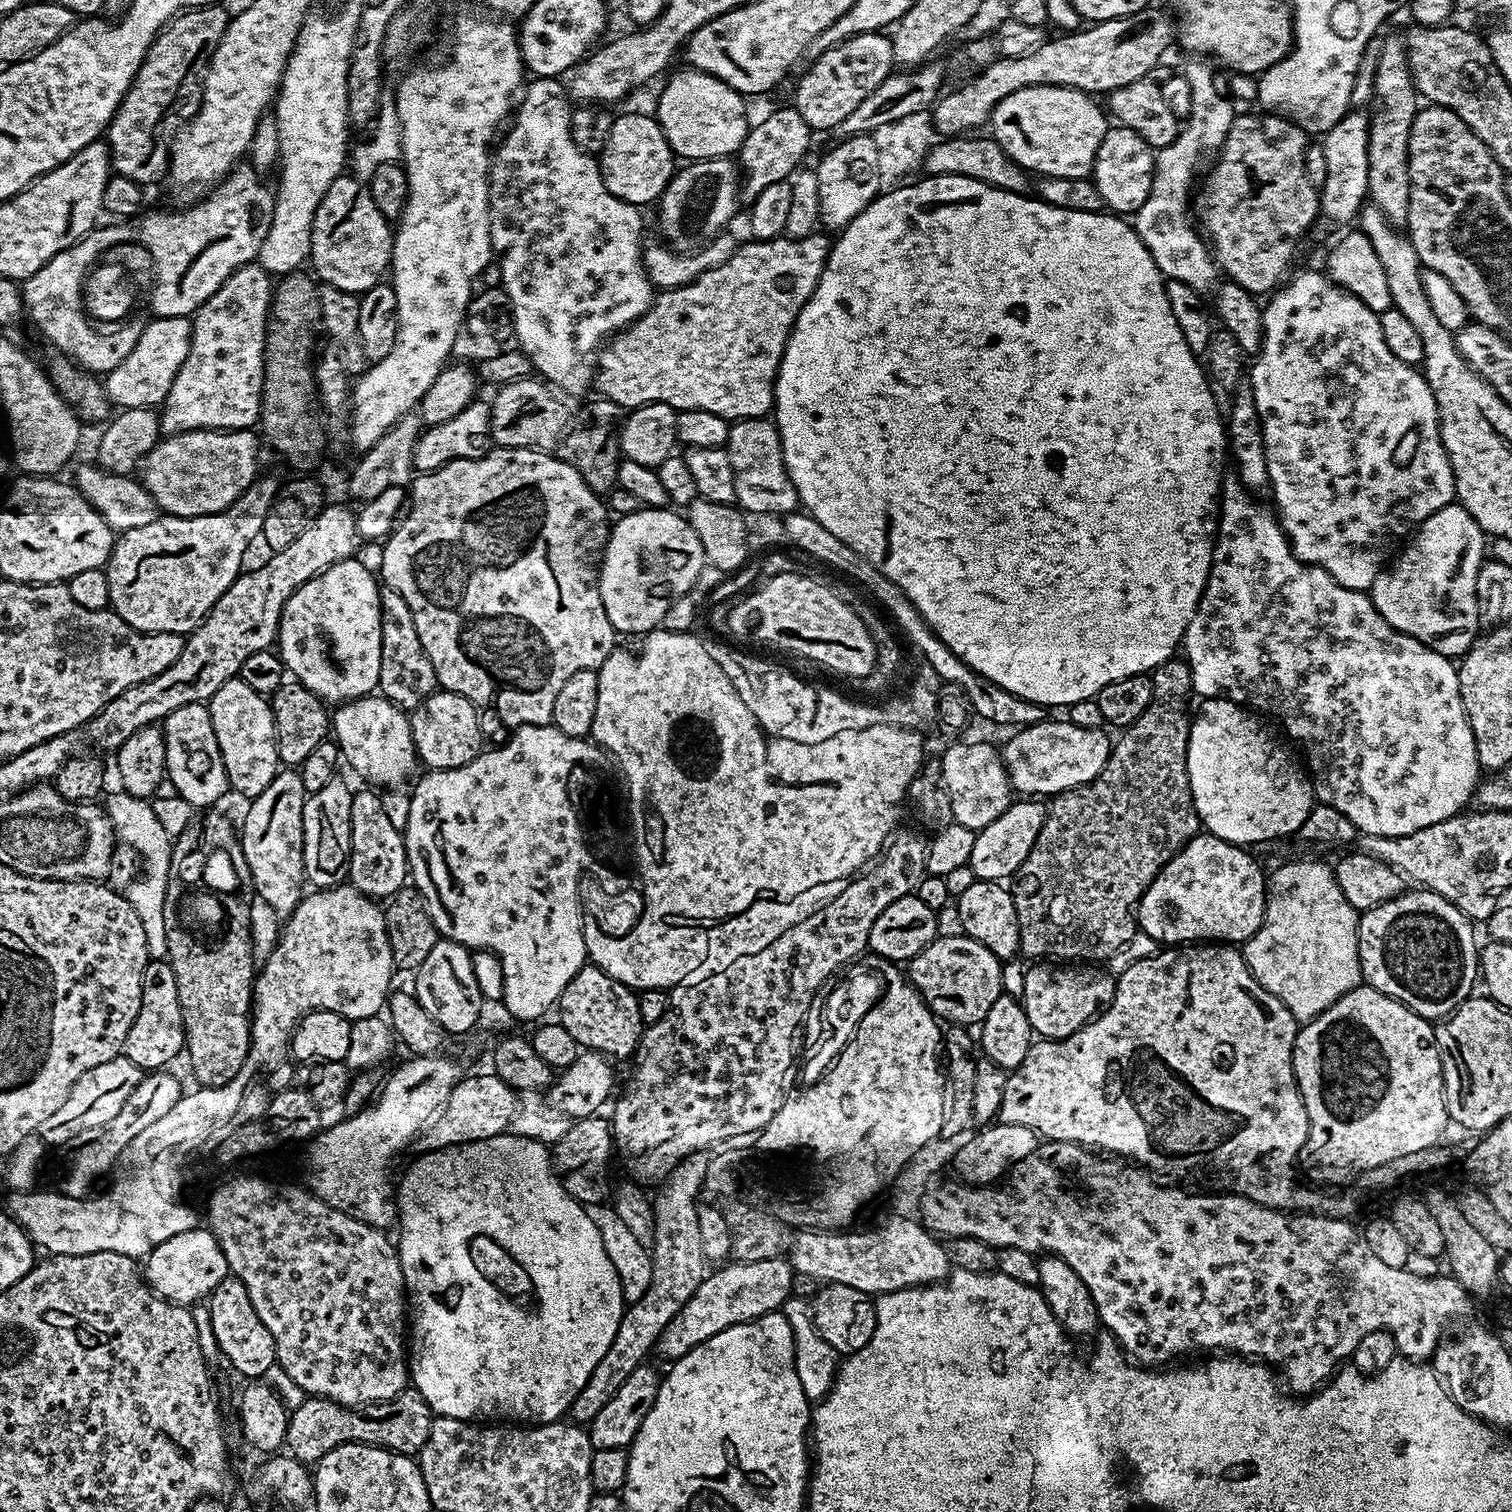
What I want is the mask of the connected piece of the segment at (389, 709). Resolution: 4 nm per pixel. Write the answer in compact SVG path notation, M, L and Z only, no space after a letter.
M379 694L360 696L357 700L341 703L337 712L330 716L330 728L334 733L336 745L340 747L340 755L345 765L349 764L358 775L372 784L381 784L381 789L396 790L408 780L408 775L418 765L416 743L412 733L412 722L409 713Z

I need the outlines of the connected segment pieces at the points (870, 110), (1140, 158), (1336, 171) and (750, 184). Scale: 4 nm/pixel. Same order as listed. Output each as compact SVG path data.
M923 63L911 70L893 71L868 97L863 98L862 102L846 115L846 118L843 118L841 124L834 129L835 135L847 138L874 134L886 123L898 122L899 119L906 118L910 114L918 114L919 111L929 111L941 95L940 87L944 84L944 68L934 63Z
M1112 126L1102 138L1102 146L1098 146L1091 179L1098 186L1098 194L1102 194L1105 205L1113 213L1135 214L1150 194L1155 165L1154 150L1139 134L1123 126Z
M1357 110L1337 122L1329 132L1323 133L1322 145L1326 158L1326 182L1319 189L1319 227L1336 228L1357 219L1360 209L1369 199L1368 194L1368 134L1370 120Z
M793 106L770 113L761 124L753 123L738 153L738 164L742 169L743 199L754 201L758 194L762 194L762 190L766 190L766 186L774 186L774 182L779 180L788 180L804 164L804 155L812 144L812 137L813 128L806 124Z

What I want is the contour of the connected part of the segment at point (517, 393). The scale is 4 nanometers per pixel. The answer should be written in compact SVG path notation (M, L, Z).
M532 379L511 380L495 389L496 397L491 397L490 400L492 417L488 427L495 447L552 450L564 435L569 420L563 402L543 379Z

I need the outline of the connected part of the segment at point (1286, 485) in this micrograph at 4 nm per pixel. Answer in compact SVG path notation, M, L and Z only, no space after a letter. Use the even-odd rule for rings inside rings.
M1323 271L1304 272L1286 284L1271 297L1273 300L1269 304L1263 305L1264 346L1255 357L1256 365L1253 368L1251 365L1250 368L1252 393L1264 431L1270 493L1276 499L1274 508L1293 554L1304 564L1313 564L1326 570L1342 586L1363 592L1371 589L1376 575L1384 571L1397 549L1415 533L1423 520L1456 500L1452 467L1444 443L1440 440L1440 415L1436 409L1434 394L1423 375L1413 365L1390 354L1390 346L1386 346L1386 338L1382 338L1382 326L1377 313L1368 309L1357 296L1339 288Z

